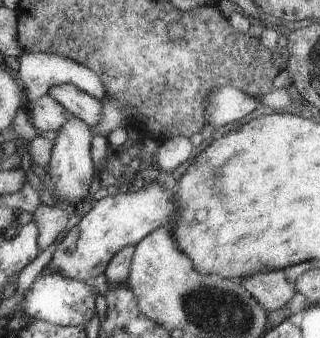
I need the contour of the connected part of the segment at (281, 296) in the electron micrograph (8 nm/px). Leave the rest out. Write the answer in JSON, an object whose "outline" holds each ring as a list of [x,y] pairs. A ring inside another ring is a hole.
{"outline":[[[281,269],[252,274],[250,277],[238,280],[238,282],[268,312],[287,307],[297,292],[294,284],[287,280],[286,274]]]}

